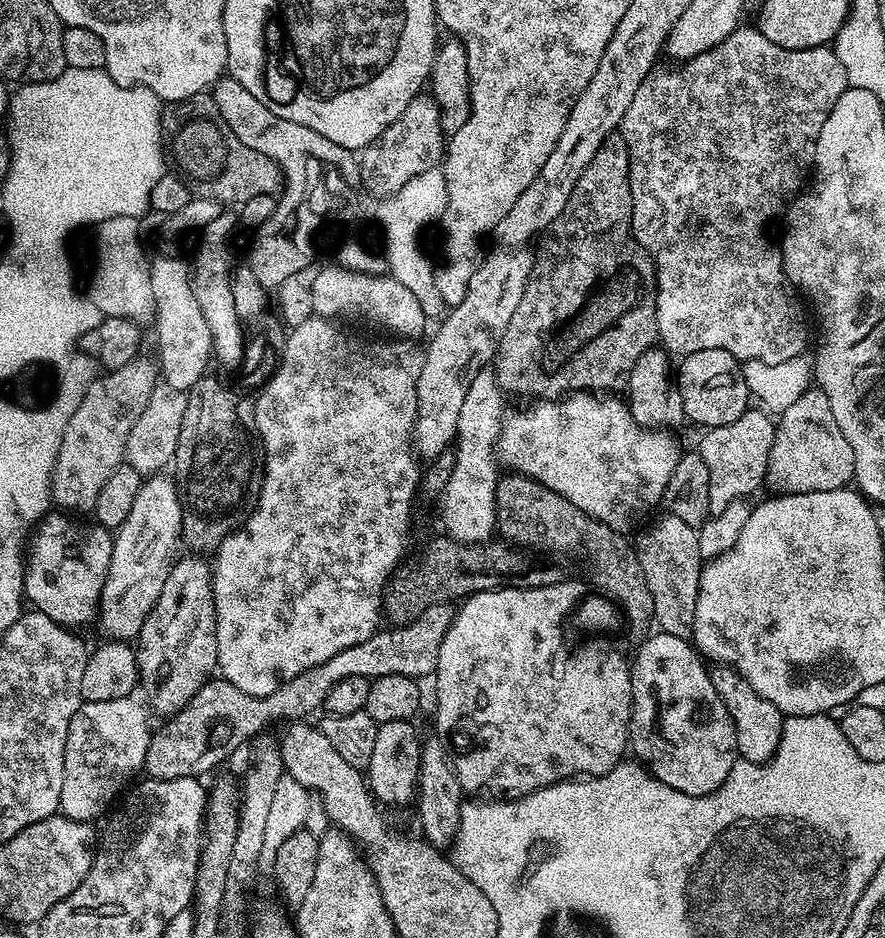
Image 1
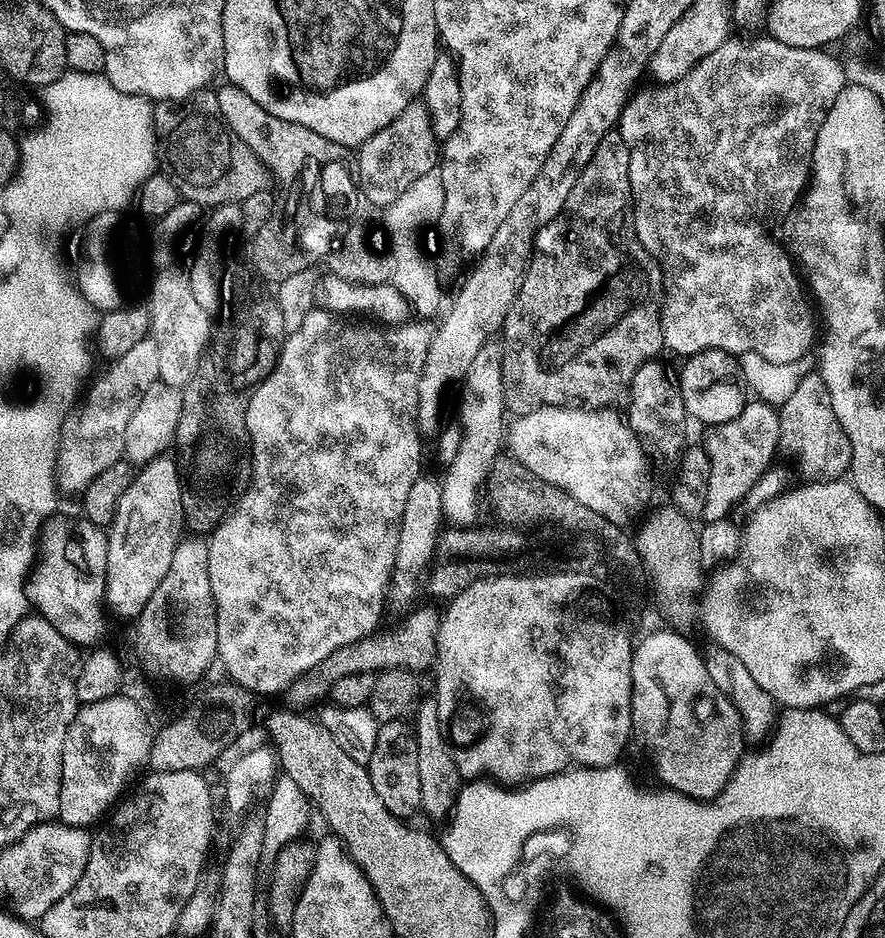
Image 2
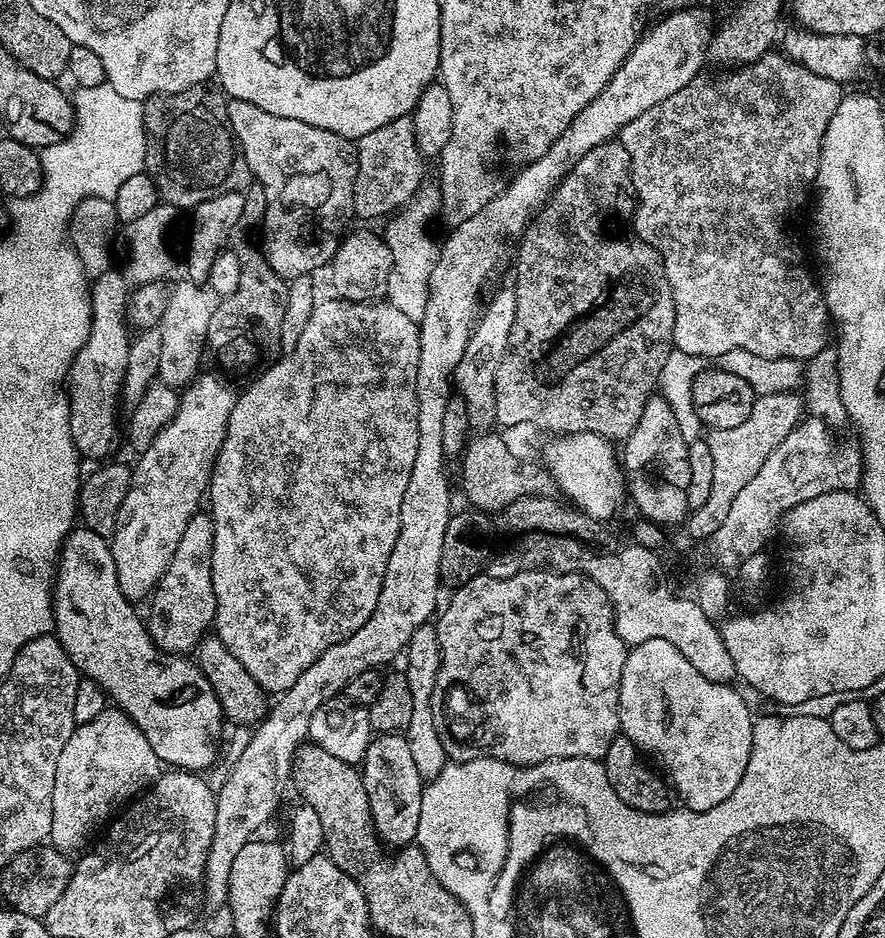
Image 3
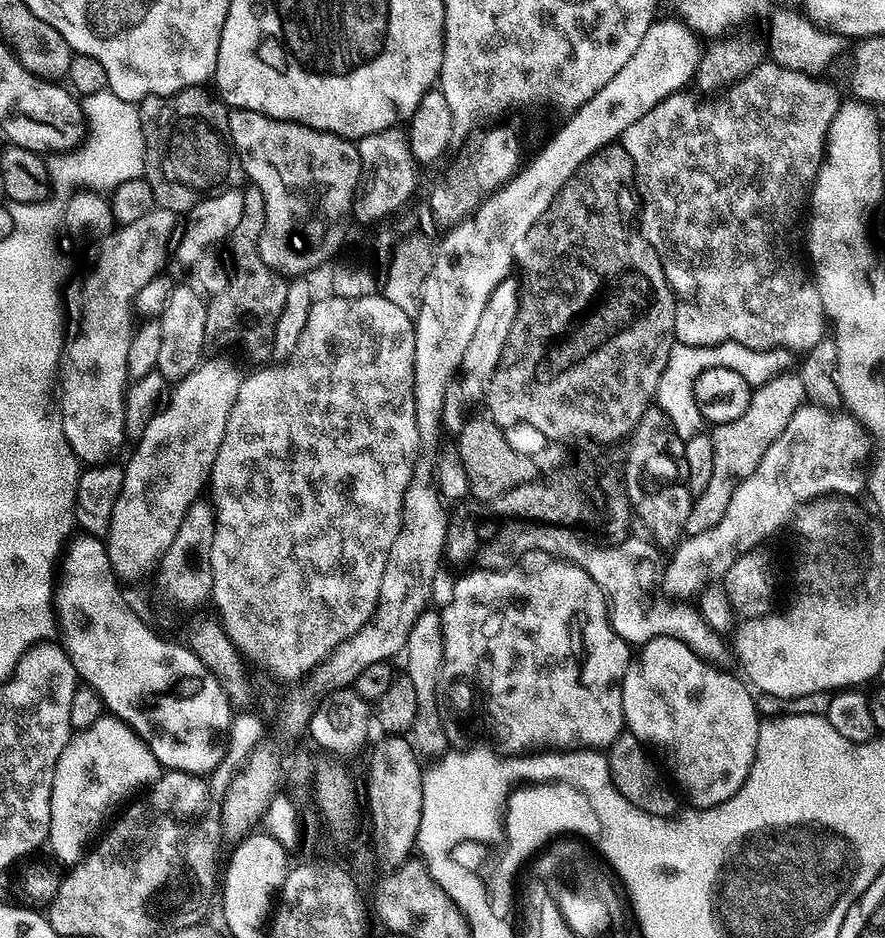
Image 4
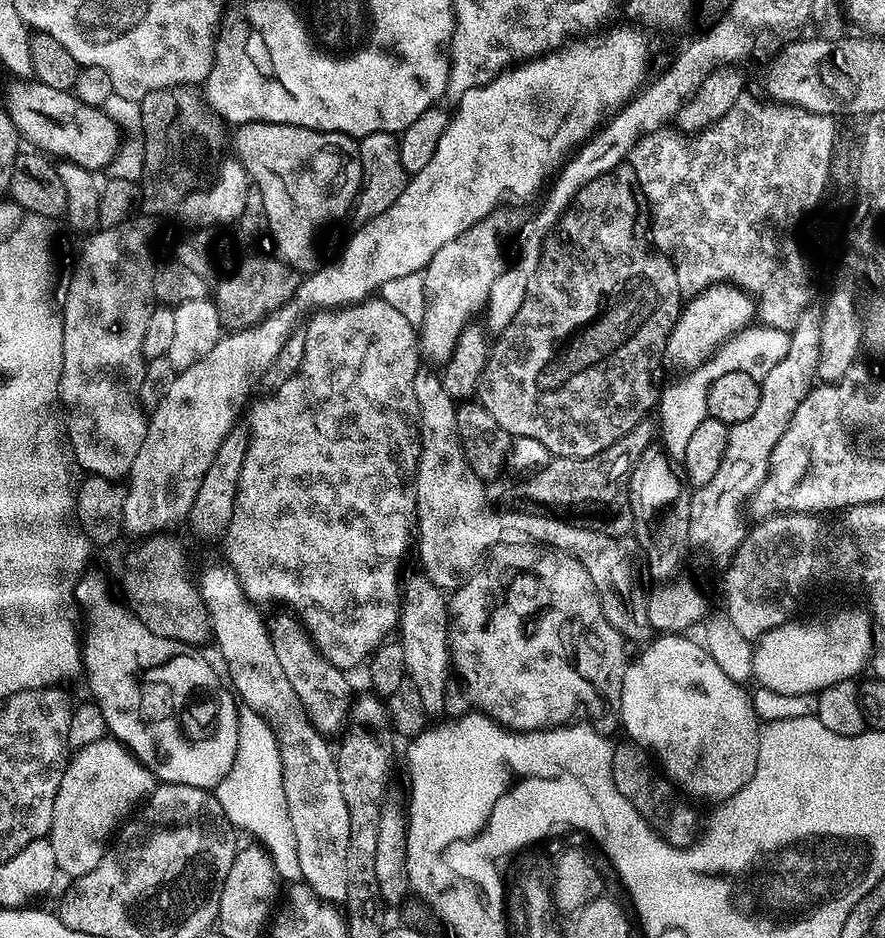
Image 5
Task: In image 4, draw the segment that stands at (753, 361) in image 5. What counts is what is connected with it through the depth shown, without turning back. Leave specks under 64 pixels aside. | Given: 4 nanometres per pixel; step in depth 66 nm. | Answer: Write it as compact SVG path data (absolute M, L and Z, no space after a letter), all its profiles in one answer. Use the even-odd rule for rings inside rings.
M727 340L724 344L715 344L709 348L691 348L678 342L672 348L670 358L666 362L666 370L662 370L662 378L658 378L655 407L665 413L678 439L689 440L700 436L702 432L702 417L695 398L695 385L696 379L703 372L711 368L729 368L742 374L748 384L759 386L787 369L788 359L790 353L786 348L751 348L734 340Z

